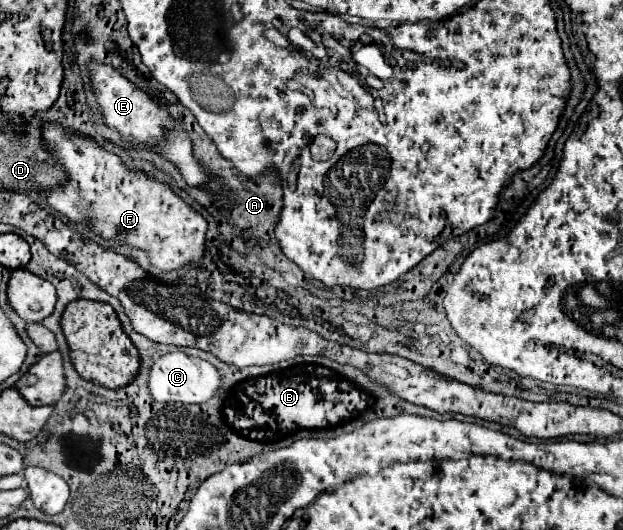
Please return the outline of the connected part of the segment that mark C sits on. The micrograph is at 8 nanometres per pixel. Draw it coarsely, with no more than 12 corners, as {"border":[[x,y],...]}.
{"border":[[185,352],[149,372],[157,402],[201,404],[221,386],[219,370]]}

